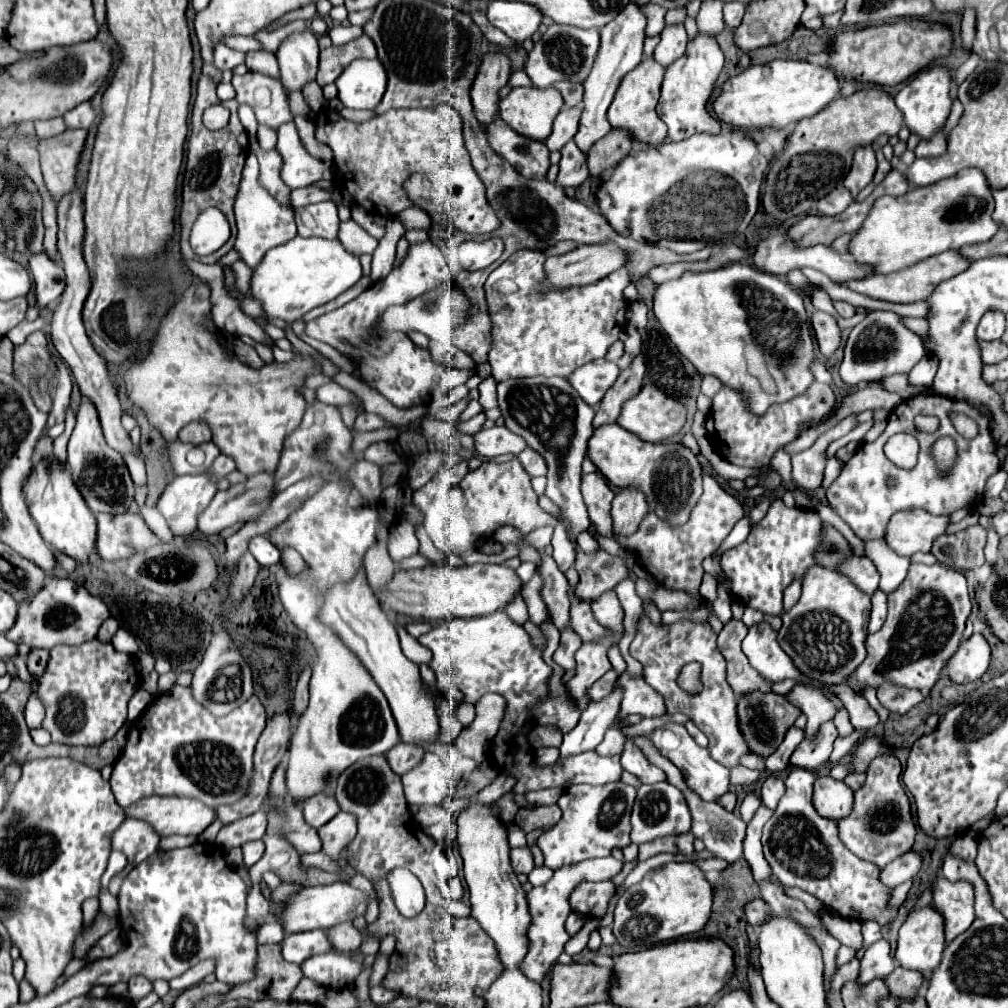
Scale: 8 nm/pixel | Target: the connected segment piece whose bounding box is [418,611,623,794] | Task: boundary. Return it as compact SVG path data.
M496 611L488 616L480 616L480 618L450 618L446 622L442 622L440 626L432 628L428 634L420 636L418 642L432 650L432 660L428 666L436 674L436 686L444 696L454 698L454 694L456 694L458 702L466 702L466 704L476 704L486 692L496 692L502 698L506 698L504 718L502 718L500 730L492 738L490 758L500 774L516 778L512 792L526 794L532 790L544 790L544 788L552 788L552 786L572 786L572 784L594 784L596 786L596 784L608 784L608 782L616 782L621 779L623 769L620 755L601 757L595 751L589 751L556 760L554 764L548 764L548 766L536 764L534 750L528 742L528 732L532 728L530 716L532 716L532 710L540 702L544 702L550 694L548 678L552 674L552 668L542 660L542 648L536 648L532 644L530 634L525 631L523 626L513 622L505 612Z

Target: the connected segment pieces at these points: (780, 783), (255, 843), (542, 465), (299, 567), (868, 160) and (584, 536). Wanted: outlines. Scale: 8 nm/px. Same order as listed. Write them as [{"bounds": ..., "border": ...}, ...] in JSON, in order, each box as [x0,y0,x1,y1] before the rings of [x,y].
[{"bounds":[762,775,786,810],"border":[[[771,775],[767,777],[762,784],[762,804],[770,810],[774,810],[778,806],[778,800],[782,798],[782,794],[785,794],[786,787],[784,780]]]},{"bounds":[242,840,264,866],"border":[[[252,840],[252,842],[242,844],[242,854],[244,854],[244,864],[252,866],[254,862],[258,862],[258,858],[262,858],[264,842],[262,840]]]},{"bounds":[518,448,548,476],"border":[[[524,448],[524,450],[518,454],[518,458],[520,458],[524,470],[526,470],[530,476],[546,476],[546,472],[548,472],[546,462],[544,462],[544,458],[542,458],[536,450]]]},{"bounds":[282,548,308,574],"border":[[[284,548],[282,550],[282,566],[286,568],[286,572],[288,574],[304,574],[306,570],[308,570],[308,566],[306,566],[306,562],[302,560],[302,556],[294,550],[294,548]]]},{"bounds":[844,146,876,196],"border":[[[860,146],[854,152],[854,164],[844,178],[844,186],[856,196],[866,184],[872,182],[872,176],[876,172],[876,154],[872,146]]]},{"bounds":[577,531,600,552],"border":[[[584,531],[578,536],[577,544],[584,552],[596,552],[600,548],[594,538],[588,537],[588,531]]]}]

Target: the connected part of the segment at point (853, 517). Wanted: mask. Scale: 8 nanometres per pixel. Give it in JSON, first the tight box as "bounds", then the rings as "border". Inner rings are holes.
{"bounds":[826,396,998,540],"border":[[[914,396],[904,400],[900,406],[894,408],[896,412],[890,414],[888,418],[888,428],[882,432],[882,436],[870,444],[862,444],[856,454],[844,464],[840,476],[832,482],[832,486],[826,490],[826,498],[828,504],[836,510],[836,514],[854,530],[854,534],[862,540],[882,540],[882,530],[886,528],[886,522],[890,520],[890,514],[898,512],[898,510],[908,510],[920,506],[922,510],[931,512],[936,516],[948,516],[960,508],[976,508],[982,500],[982,492],[984,492],[984,484],[986,480],[998,472],[998,456],[996,456],[996,442],[992,438],[990,432],[990,420],[972,404],[962,402],[962,400],[950,400],[944,396]],[[956,410],[956,412],[964,412],[970,418],[976,420],[978,424],[978,436],[976,438],[962,438],[956,428],[952,426],[948,412]],[[924,414],[924,416],[936,416],[940,420],[940,426],[936,432],[922,432],[914,426],[914,416]],[[898,432],[906,432],[918,438],[920,442],[920,452],[918,452],[918,464],[914,470],[904,470],[898,468],[896,464],[892,464],[886,456],[884,456],[884,444],[892,434]],[[942,436],[950,436],[956,440],[958,444],[958,460],[952,468],[952,474],[942,478],[936,468],[934,462],[930,458],[930,446],[942,438]],[[892,478],[896,482],[894,488],[886,486],[886,480]]]}

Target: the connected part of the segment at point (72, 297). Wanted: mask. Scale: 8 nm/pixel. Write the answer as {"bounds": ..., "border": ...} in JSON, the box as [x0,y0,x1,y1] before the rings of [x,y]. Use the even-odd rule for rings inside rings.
{"bounds":[52,188,136,454],"border":[[[74,188],[72,192],[64,194],[56,206],[58,212],[58,254],[60,260],[64,264],[64,272],[66,272],[66,288],[62,292],[62,296],[58,298],[58,304],[52,310],[52,344],[58,350],[58,354],[62,356],[62,360],[68,364],[68,368],[72,370],[72,376],[80,388],[80,392],[84,396],[88,396],[94,406],[98,408],[100,414],[100,422],[102,422],[102,430],[104,430],[104,438],[108,442],[110,448],[118,450],[120,454],[134,454],[136,448],[130,440],[130,434],[124,430],[120,418],[122,418],[122,406],[120,406],[120,396],[116,386],[112,384],[110,372],[106,368],[106,360],[96,352],[96,348],[92,346],[90,338],[86,338],[86,330],[84,330],[84,322],[82,322],[82,308],[84,302],[88,298],[90,292],[90,274],[84,262],[84,254],[82,254],[82,242],[84,242],[84,204],[82,204],[84,194]]]}

